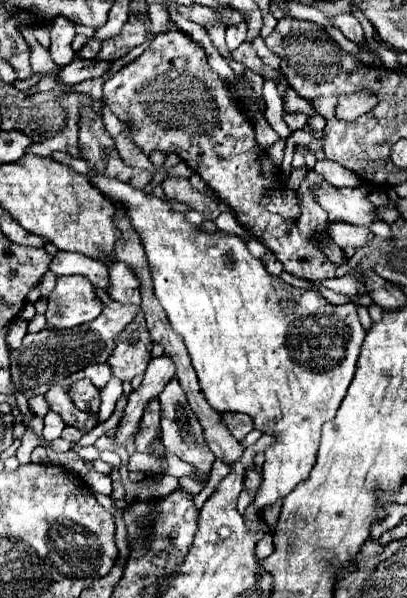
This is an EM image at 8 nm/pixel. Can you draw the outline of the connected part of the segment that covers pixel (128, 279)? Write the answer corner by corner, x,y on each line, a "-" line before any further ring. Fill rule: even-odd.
117,260
115,264
111,264
109,280
113,284
109,288
109,296
115,302
119,302
119,304
139,304
141,302
139,278
125,262

